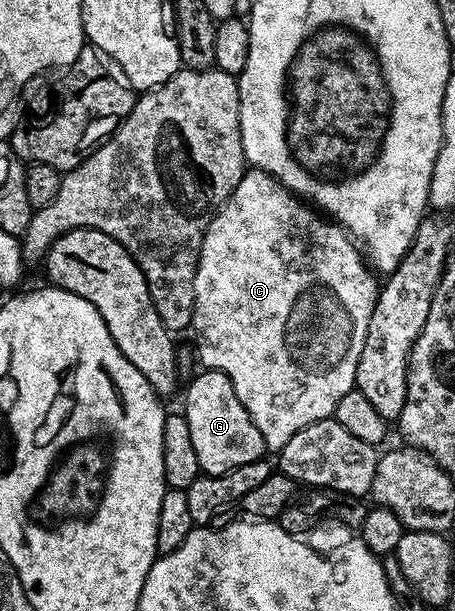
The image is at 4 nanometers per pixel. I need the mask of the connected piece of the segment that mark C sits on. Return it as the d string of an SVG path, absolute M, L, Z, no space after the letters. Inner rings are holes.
M259 170L245 171L238 186L234 186L234 190L229 194L228 201L216 211L216 216L210 222L200 247L194 278L194 306L190 332L196 335L196 352L204 363L201 365L205 369L221 372L230 378L230 386L234 386L238 402L246 406L246 414L250 414L250 422L258 426L258 434L262 434L265 449L269 453L279 453L280 448L286 446L286 442L290 442L294 434L298 434L298 430L319 420L329 419L335 413L340 399L355 389L358 358L366 342L370 318L374 314L378 295L378 280L376 284L375 278L377 279L373 269L366 263L357 241L349 236L345 229L327 215L321 214L313 205L301 200L290 189L282 187L270 174Z

